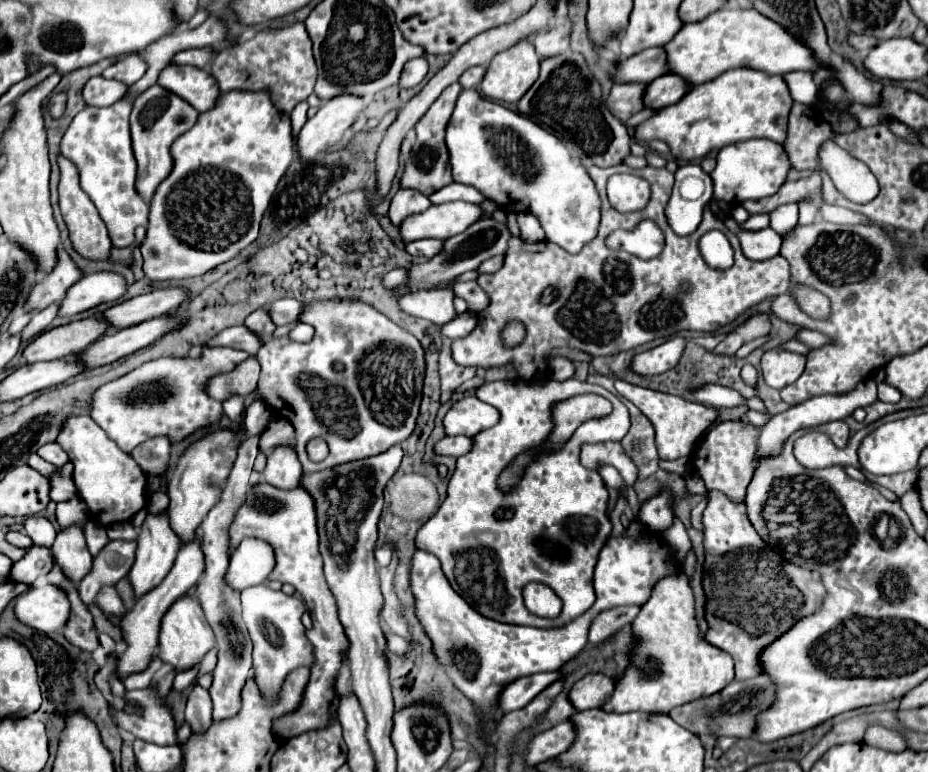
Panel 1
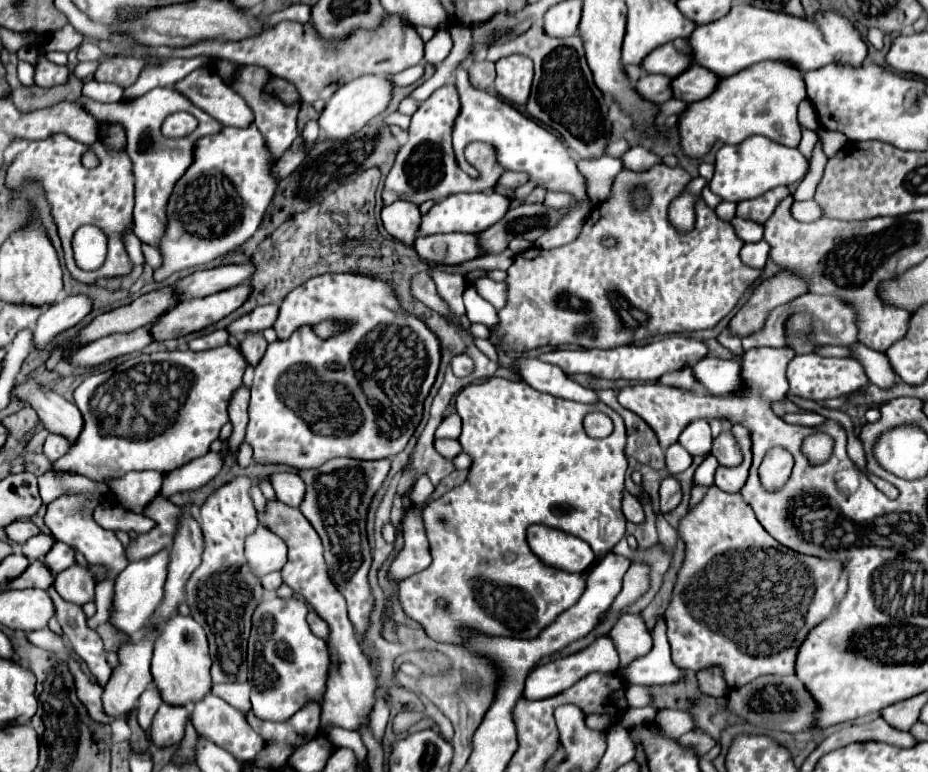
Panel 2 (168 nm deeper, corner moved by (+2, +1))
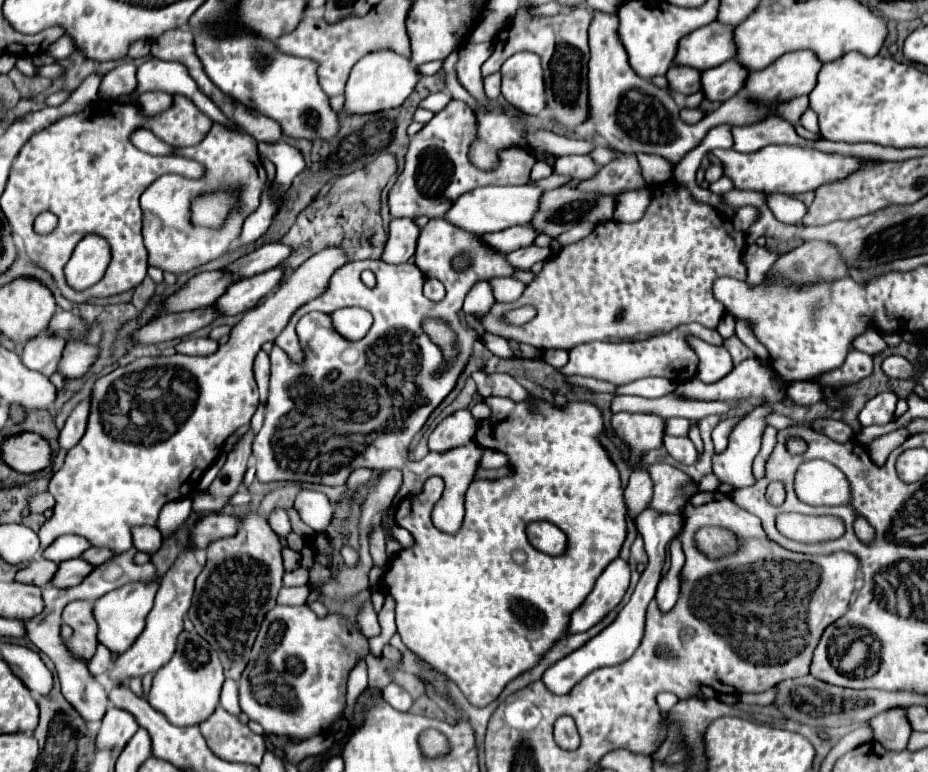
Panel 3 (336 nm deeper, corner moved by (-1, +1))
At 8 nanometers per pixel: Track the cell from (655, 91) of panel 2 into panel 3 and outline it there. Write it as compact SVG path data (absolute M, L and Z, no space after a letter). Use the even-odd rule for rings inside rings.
M671 67L665 77L669 81L671 93L691 95L691 93L699 91L699 75L701 75L701 71L695 71L691 67Z

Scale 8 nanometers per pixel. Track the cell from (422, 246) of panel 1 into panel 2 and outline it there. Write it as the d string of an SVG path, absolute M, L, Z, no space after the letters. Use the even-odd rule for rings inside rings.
M448 233L448 235L428 235L418 237L414 249L420 257L432 259L436 263L460 265L464 261L472 261L482 257L480 243L474 233Z

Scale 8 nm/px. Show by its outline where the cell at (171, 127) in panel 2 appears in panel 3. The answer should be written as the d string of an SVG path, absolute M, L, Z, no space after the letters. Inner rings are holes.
M175 95L175 107L155 119L143 119L137 105L127 107L115 99L103 99L91 103L79 115L59 119L59 123L35 133L23 145L1 195L1 209L13 233L23 239L29 259L53 273L63 297L85 303L91 297L109 297L137 287L147 275L147 251L141 237L141 193L163 173L179 173L190 178L203 176L203 165L191 159L143 153L131 145L129 135L135 129L149 129L167 145L189 147L199 143L211 125L213 121L183 95ZM45 211L53 213L59 223L55 231L39 235L33 223ZM87 233L97 233L109 241L111 265L99 283L85 291L75 291L67 285L63 269L75 245Z

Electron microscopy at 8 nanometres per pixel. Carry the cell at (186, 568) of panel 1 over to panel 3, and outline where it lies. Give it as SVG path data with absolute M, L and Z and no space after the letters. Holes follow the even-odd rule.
M109 707L103 717L99 735L97 735L97 749L99 751L113 749L113 747L123 749L125 743L135 735L137 729L139 725L135 717L131 717L129 711L121 711L119 707Z

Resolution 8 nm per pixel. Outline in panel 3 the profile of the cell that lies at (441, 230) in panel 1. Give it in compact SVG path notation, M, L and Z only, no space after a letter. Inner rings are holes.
M527 183L527 185L517 185L517 187L479 187L473 191L463 193L451 209L443 215L449 223L455 227L473 233L473 235L485 235L493 231L501 231L513 225L525 225L531 221L531 215L537 211L537 203L541 197L541 189Z

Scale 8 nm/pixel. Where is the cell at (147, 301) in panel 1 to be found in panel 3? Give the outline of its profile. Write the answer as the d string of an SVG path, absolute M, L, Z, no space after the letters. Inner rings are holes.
M267 243L267 245L259 247L257 251L229 263L225 267L225 271L239 275L241 279L253 277L257 273L265 273L265 271L277 267L289 253L291 253L291 247L287 247L283 243Z

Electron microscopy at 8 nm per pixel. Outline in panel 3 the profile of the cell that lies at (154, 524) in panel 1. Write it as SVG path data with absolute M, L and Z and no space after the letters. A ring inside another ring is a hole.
M133 581L133 583L127 583L127 585L107 593L101 599L95 601L95 619L99 623L97 639L111 653L121 655L141 635L141 631L145 629L145 617L147 617L147 613L153 607L153 599L155 599L157 589L159 589L157 581Z

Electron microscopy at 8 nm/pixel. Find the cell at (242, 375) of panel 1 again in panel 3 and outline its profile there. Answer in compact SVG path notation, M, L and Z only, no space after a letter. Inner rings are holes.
M249 429L239 441L235 443L233 451L229 451L225 465L221 467L219 475L213 479L207 493L193 495L193 509L195 511L219 511L227 499L239 489L243 481L243 473L247 469L247 459L251 455L251 443L253 443L253 429Z

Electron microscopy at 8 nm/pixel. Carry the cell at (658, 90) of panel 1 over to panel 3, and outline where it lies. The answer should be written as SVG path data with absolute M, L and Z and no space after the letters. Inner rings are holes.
M729 59L727 63L701 73L701 91L709 101L727 101L741 91L745 79L747 69L741 67L735 59Z

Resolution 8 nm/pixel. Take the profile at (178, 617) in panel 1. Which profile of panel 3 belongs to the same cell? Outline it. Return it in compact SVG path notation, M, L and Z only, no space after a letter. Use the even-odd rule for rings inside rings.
M183 631L177 639L175 655L155 675L147 701L159 709L173 725L199 725L219 705L223 667L211 645L197 631Z

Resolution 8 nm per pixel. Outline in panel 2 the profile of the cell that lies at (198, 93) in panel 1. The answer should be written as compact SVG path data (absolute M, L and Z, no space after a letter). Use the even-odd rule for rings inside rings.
M208 67L192 71L186 79L176 83L176 89L222 125L250 127L254 123L252 109L246 101Z

